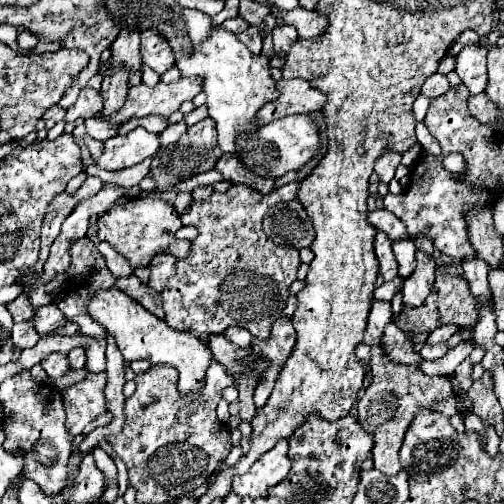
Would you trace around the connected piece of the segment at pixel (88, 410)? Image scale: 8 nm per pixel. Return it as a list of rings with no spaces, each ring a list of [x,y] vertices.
[[[106,372],[91,373],[76,383],[75,386],[63,390],[63,406],[67,412],[67,430],[77,436],[83,428],[97,416],[105,414],[105,396],[103,388],[106,384]]]

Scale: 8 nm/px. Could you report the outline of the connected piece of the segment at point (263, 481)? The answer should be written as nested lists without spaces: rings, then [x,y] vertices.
[[[279,440],[269,452],[265,452],[243,476],[233,476],[233,492],[239,498],[265,498],[267,488],[275,486],[291,470],[287,458],[287,442]]]

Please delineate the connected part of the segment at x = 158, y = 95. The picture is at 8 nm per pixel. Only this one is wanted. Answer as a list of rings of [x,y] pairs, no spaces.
[[[179,78],[177,82],[171,84],[159,82],[155,88],[147,88],[145,84],[139,84],[129,90],[127,102],[119,112],[115,112],[109,118],[105,118],[99,112],[95,114],[95,118],[113,124],[121,124],[127,122],[129,118],[143,118],[143,116],[167,118],[171,112],[179,110],[181,102],[191,100],[199,92],[201,92],[201,82],[197,82],[197,78]]]

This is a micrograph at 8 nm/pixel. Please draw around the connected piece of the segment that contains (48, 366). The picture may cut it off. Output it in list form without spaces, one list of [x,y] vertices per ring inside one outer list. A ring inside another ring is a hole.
[[[55,352],[55,354],[49,354],[47,360],[43,360],[43,370],[51,376],[51,378],[57,378],[61,374],[65,374],[69,370],[69,362],[67,362],[67,356],[61,354],[61,352]]]

